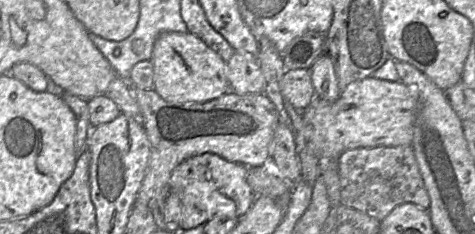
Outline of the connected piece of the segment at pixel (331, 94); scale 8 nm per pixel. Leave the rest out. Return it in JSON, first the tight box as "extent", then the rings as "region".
{"extent":[310,52,341,102],"region":[[[327,52],[317,58],[310,69],[310,73],[316,97],[327,102],[334,102],[339,98],[341,91],[338,79],[333,61]]]}

